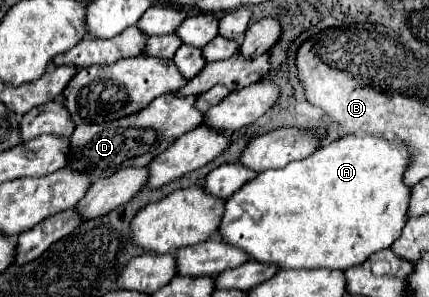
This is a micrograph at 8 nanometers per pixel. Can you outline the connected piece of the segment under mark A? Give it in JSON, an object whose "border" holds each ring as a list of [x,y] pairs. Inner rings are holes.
{"border":[[[345,135],[339,141],[331,143],[331,145],[323,145],[319,147],[311,157],[301,159],[301,161],[293,161],[281,169],[269,169],[259,173],[253,181],[245,183],[233,197],[227,199],[225,203],[225,215],[219,227],[219,233],[223,237],[225,243],[243,249],[247,255],[251,255],[251,259],[261,261],[261,263],[277,263],[281,269],[319,269],[319,267],[327,267],[327,269],[347,269],[353,265],[339,265],[339,263],[363,263],[369,255],[387,249],[393,245],[393,241],[401,235],[405,223],[407,223],[407,209],[409,209],[409,195],[411,195],[411,187],[407,187],[403,183],[403,173],[411,163],[411,151],[407,149],[405,143],[391,143],[383,137],[375,137],[375,135]]]}

